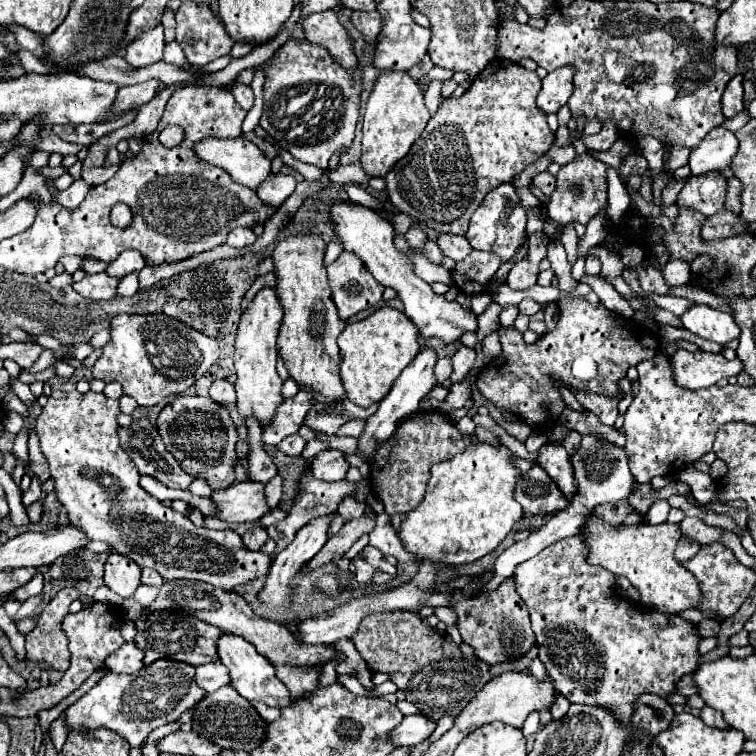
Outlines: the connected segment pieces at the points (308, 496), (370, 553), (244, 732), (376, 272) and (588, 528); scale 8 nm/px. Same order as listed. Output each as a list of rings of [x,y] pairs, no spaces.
[[[307,474],[307,478],[301,482],[301,492],[291,512],[287,514],[287,518],[267,528],[267,534],[277,542],[277,550],[271,554],[271,558],[275,558],[275,554],[279,554],[279,550],[283,550],[293,540],[299,528],[303,528],[311,520],[333,514],[341,498],[355,496],[355,494],[357,494],[355,482],[341,480],[341,482],[329,484],[329,482],[315,480],[311,478],[311,474]]]
[[[365,546],[359,554],[361,554],[361,558],[365,558],[365,562],[369,562],[375,570],[383,570],[383,572],[393,574],[393,576],[397,574],[397,566],[385,562],[385,560],[383,560],[383,554],[381,554],[377,548],[373,548],[373,546]]]
[[[227,684],[215,690],[213,694],[207,694],[201,702],[197,702],[197,710],[193,712],[191,726],[199,736],[209,738],[213,744],[221,746],[221,750],[231,748],[233,752],[245,750],[247,754],[251,754],[265,740],[267,722],[259,716],[259,712],[253,708],[249,700],[241,698],[237,690],[231,684]]]
[[[337,202],[331,206],[331,222],[335,224],[335,234],[343,240],[345,250],[355,252],[379,284],[397,290],[405,306],[405,314],[419,328],[421,336],[433,336],[445,344],[453,344],[461,340],[465,332],[477,332],[477,316],[473,310],[461,306],[459,302],[447,302],[441,294],[435,294],[427,282],[413,274],[413,268],[393,246],[393,226],[387,220],[369,208]]]
[[[587,520],[583,536],[589,544],[589,556],[587,556],[589,562],[607,568],[615,576],[629,578],[629,582],[639,590],[643,604],[647,604],[655,610],[661,610],[665,614],[681,614],[685,610],[701,606],[701,588],[697,586],[697,578],[693,578],[693,574],[689,574],[689,570],[685,570],[685,566],[681,566],[673,556],[673,546],[671,544],[677,544],[677,540],[681,538],[681,532],[679,532],[677,524],[651,526],[651,524],[643,522],[643,524],[627,528],[627,526],[609,526],[605,522]]]

